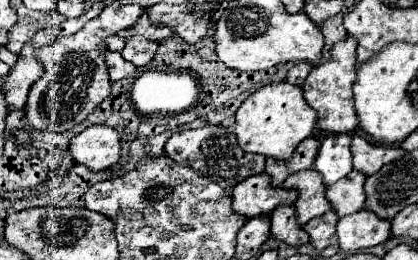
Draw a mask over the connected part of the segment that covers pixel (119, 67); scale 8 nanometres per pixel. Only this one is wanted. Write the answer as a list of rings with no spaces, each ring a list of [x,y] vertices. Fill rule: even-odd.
[[[111,53],[105,55],[105,61],[107,61],[107,67],[109,67],[109,77],[111,81],[119,81],[119,79],[125,79],[129,75],[135,73],[135,65],[133,63],[127,63],[119,53]]]

